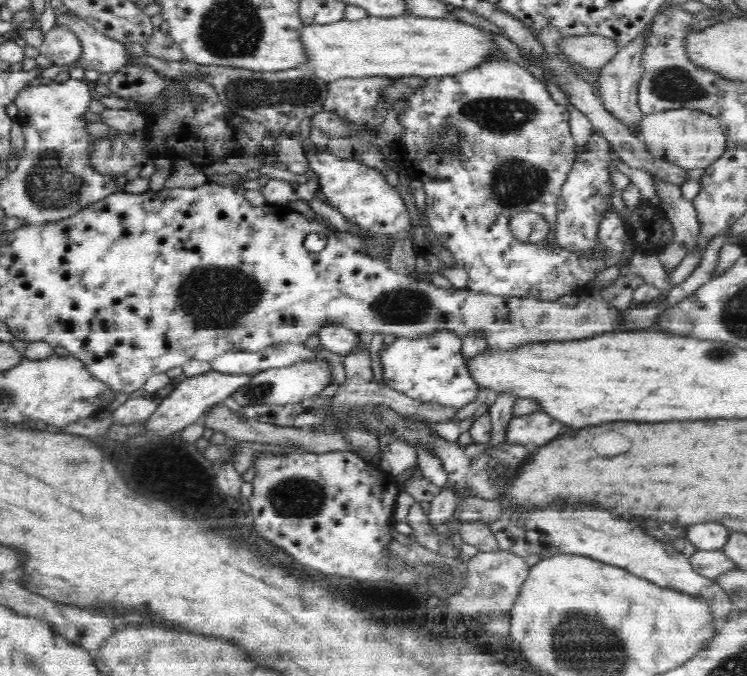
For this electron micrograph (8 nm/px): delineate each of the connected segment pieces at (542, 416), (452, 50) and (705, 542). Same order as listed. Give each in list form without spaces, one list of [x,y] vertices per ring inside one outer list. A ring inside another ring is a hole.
[[[546,411],[514,415],[507,424],[504,440],[529,446],[544,446],[555,440],[564,424]]]
[[[400,14],[400,16],[392,17],[372,17],[368,16],[359,22],[348,22],[340,20],[339,22],[333,24],[318,24],[310,25],[306,31],[303,31],[303,38],[305,38],[305,46],[311,54],[311,62],[308,63],[308,67],[312,67],[315,74],[322,78],[326,83],[332,82],[332,80],[338,80],[338,78],[361,78],[361,77],[422,77],[423,79],[437,78],[437,77],[448,77],[454,78],[457,75],[465,74],[470,72],[470,70],[477,70],[480,66],[484,64],[494,63],[495,61],[508,61],[508,56],[506,55],[506,50],[500,48],[498,40],[496,40],[497,32],[495,30],[487,30],[487,28],[482,28],[477,26],[477,24],[468,24],[466,22],[460,22],[458,20],[450,18],[423,18],[418,16],[413,16],[410,14]]]
[[[708,521],[690,525],[686,536],[697,549],[716,551],[725,548],[730,540],[731,532],[730,528],[720,522]]]

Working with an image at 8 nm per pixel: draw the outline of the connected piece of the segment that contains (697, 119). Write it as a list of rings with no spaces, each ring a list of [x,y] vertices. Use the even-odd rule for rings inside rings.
[[[688,107],[643,115],[641,127],[640,137],[650,155],[688,170],[712,165],[726,150],[725,131],[718,119]]]

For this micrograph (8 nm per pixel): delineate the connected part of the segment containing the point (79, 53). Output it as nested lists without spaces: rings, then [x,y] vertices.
[[[56,24],[46,32],[42,45],[37,48],[56,66],[76,68],[84,58],[84,46],[69,24]]]

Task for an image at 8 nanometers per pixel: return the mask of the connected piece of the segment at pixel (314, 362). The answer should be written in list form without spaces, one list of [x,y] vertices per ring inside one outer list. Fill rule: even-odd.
[[[304,357],[298,359],[291,365],[284,365],[278,368],[268,368],[256,374],[256,378],[249,385],[244,386],[238,392],[232,394],[238,404],[268,402],[268,403],[289,403],[300,402],[303,398],[322,392],[326,386],[334,382],[334,364],[328,358]]]

